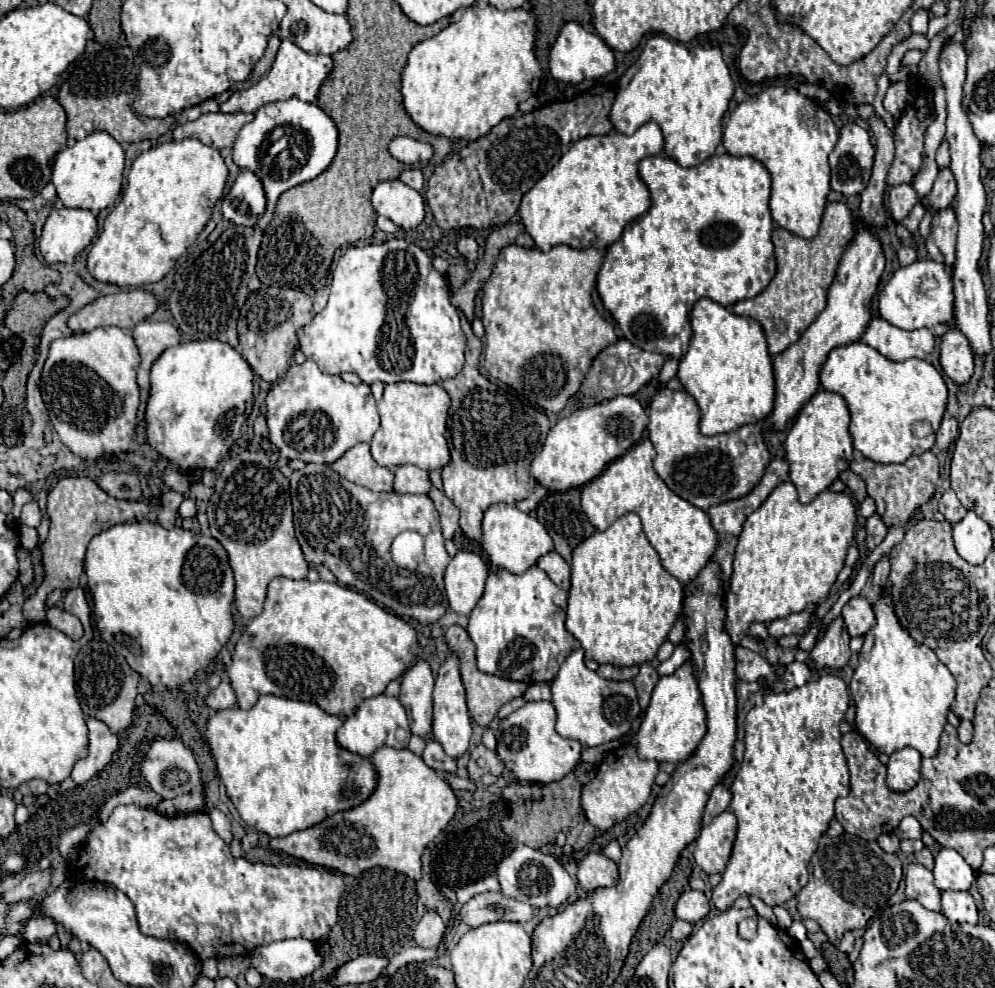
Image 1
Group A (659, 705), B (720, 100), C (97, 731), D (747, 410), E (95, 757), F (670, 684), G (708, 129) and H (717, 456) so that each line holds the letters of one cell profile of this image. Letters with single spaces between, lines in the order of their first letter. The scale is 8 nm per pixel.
A F
B G
C E
D
H

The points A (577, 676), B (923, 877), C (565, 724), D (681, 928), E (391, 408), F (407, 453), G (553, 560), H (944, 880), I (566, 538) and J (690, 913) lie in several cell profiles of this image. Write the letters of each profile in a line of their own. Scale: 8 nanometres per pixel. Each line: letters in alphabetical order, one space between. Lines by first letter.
A C
B
D
E F
G
H
I
J

